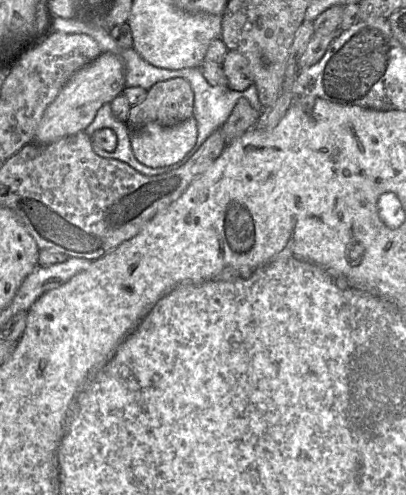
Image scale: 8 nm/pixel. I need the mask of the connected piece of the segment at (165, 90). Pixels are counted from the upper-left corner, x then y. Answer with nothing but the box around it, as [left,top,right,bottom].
[126,78,194,130]

